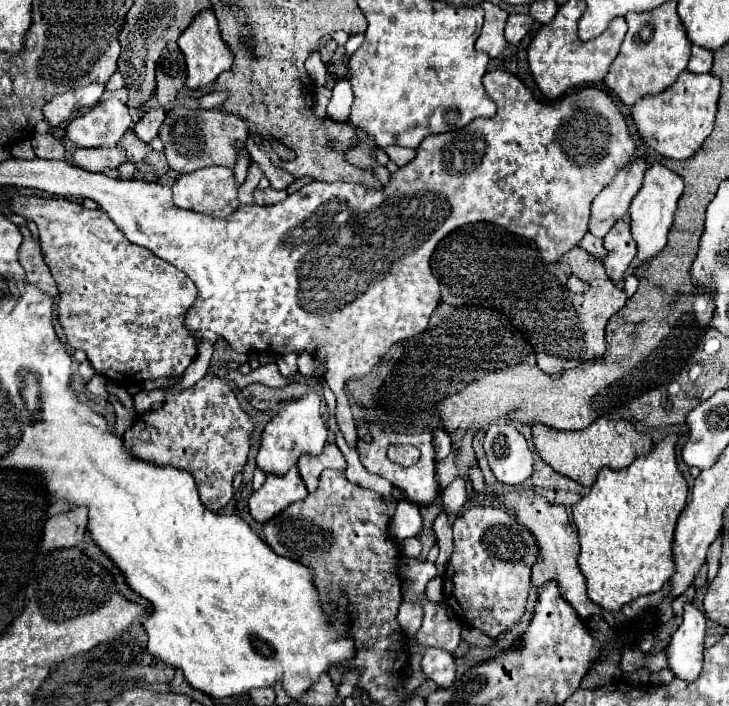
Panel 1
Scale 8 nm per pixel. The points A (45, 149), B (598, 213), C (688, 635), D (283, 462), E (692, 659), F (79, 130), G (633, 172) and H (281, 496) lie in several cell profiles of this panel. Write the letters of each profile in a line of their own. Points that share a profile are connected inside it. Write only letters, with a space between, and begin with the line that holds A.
A
B G
C E
D
F
H

